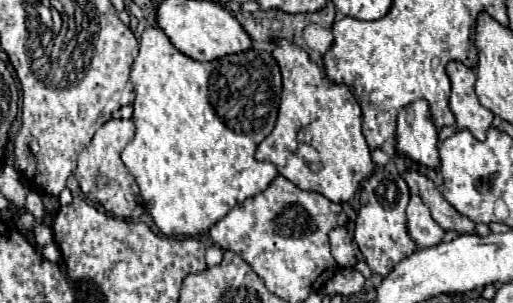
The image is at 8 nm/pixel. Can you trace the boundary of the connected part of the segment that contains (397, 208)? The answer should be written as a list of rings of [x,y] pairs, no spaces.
[[[378,168],[372,176],[366,178],[360,192],[360,212],[356,218],[354,240],[370,266],[372,274],[386,276],[406,254],[418,250],[418,244],[410,238],[406,226],[406,206],[410,200],[408,184],[400,174],[392,174],[384,168]]]

